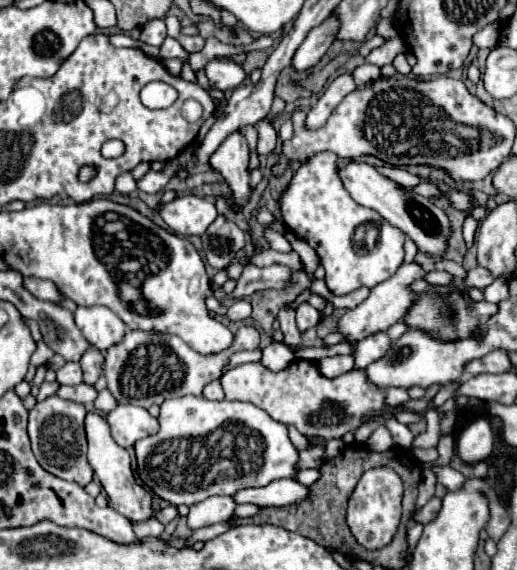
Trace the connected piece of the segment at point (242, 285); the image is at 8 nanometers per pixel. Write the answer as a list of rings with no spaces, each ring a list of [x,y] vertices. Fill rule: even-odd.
[[[276,263],[266,268],[246,264],[242,276],[238,278],[236,288],[228,294],[228,300],[242,300],[262,290],[282,289],[288,285],[290,275],[290,268],[282,264]]]

